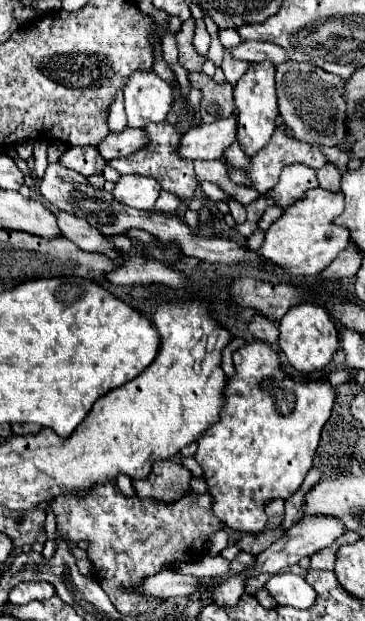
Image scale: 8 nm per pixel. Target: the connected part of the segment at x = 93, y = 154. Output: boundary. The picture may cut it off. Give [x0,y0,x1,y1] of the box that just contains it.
[60,147,106,177]

